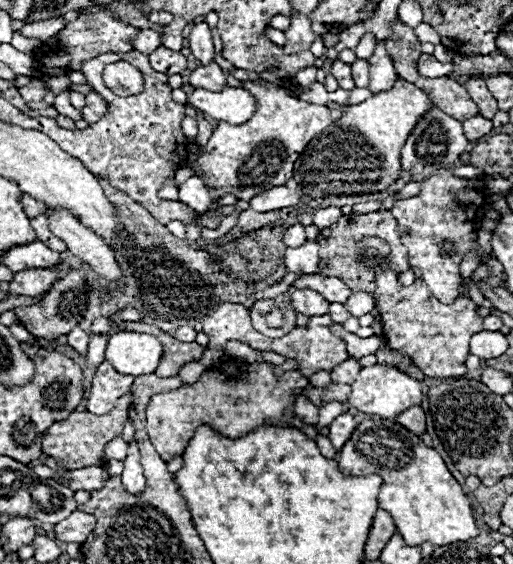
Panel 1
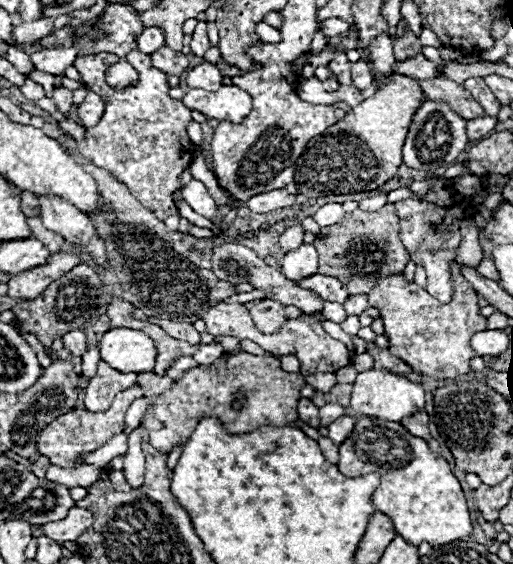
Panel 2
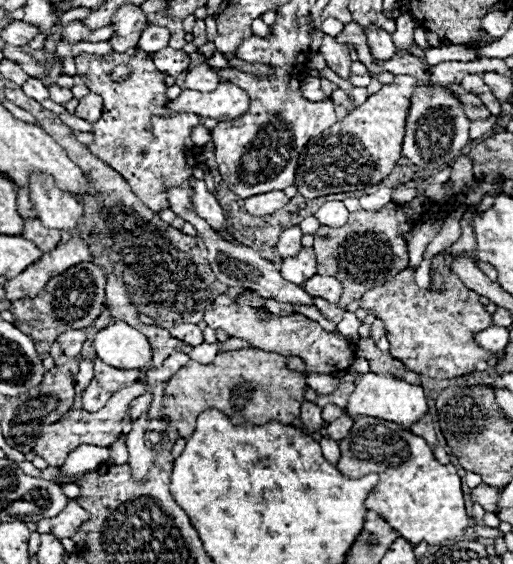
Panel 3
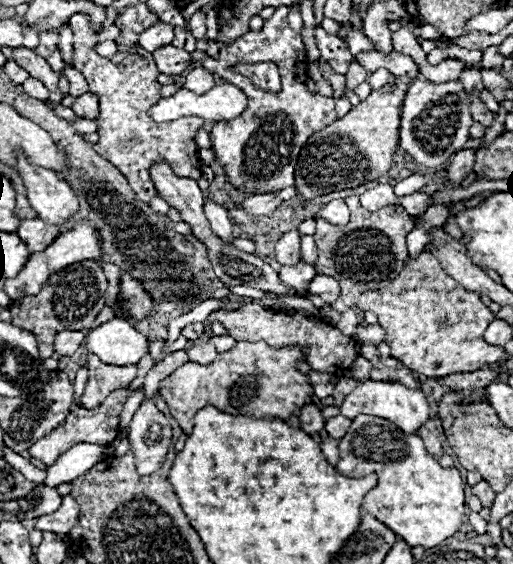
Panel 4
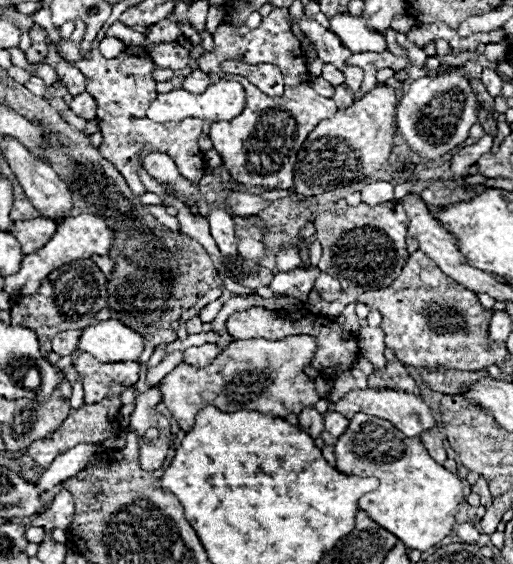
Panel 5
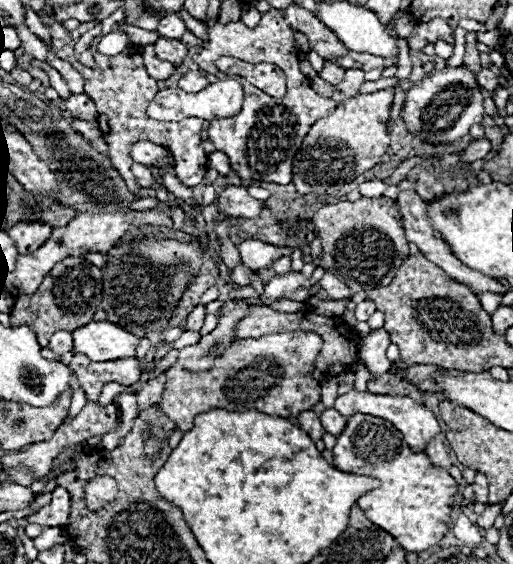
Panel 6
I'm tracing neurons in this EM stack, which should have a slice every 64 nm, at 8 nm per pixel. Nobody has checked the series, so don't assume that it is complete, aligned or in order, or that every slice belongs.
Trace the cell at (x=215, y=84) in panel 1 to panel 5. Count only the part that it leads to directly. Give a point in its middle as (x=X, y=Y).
(x=195, y=83)

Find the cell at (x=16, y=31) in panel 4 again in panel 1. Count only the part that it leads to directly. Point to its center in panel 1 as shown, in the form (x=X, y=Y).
(x=42, y=31)

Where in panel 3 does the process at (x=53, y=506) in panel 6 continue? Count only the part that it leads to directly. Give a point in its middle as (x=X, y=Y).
(x=66, y=525)

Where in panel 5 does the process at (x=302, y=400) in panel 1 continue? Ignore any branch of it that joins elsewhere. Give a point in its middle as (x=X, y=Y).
(x=310, y=421)

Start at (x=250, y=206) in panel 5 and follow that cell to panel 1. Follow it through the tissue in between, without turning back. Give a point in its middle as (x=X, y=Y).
(x=275, y=200)

